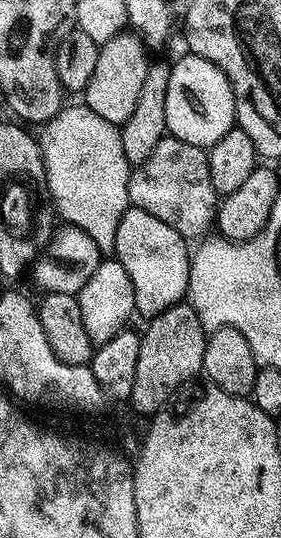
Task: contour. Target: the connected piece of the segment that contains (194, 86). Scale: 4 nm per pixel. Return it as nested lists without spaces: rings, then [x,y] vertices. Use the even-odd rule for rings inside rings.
[[[193,54],[170,64],[168,102],[164,102],[166,130],[180,142],[209,150],[230,128],[235,127],[234,95],[228,78],[216,65]]]

